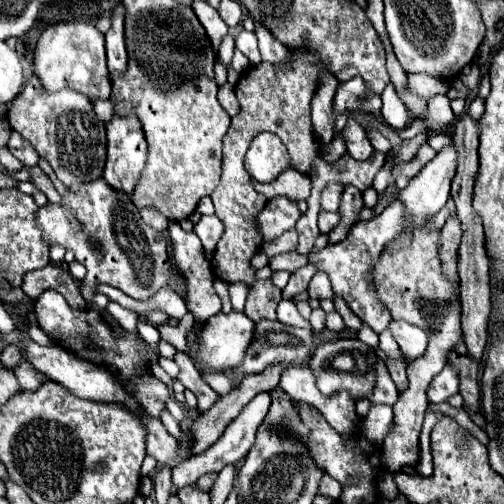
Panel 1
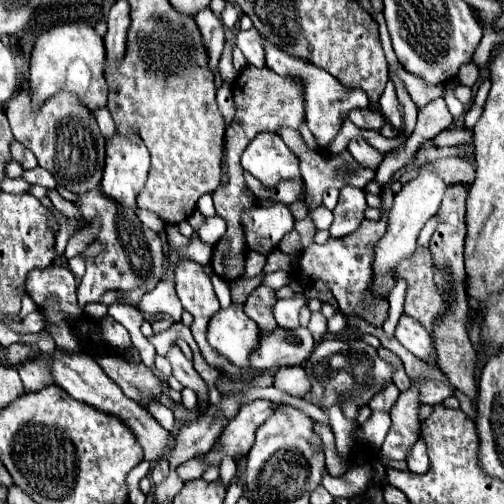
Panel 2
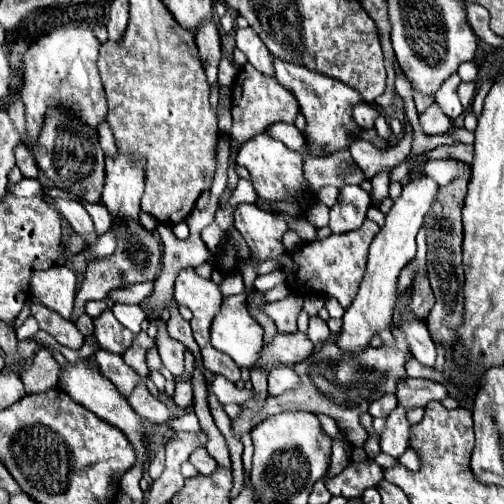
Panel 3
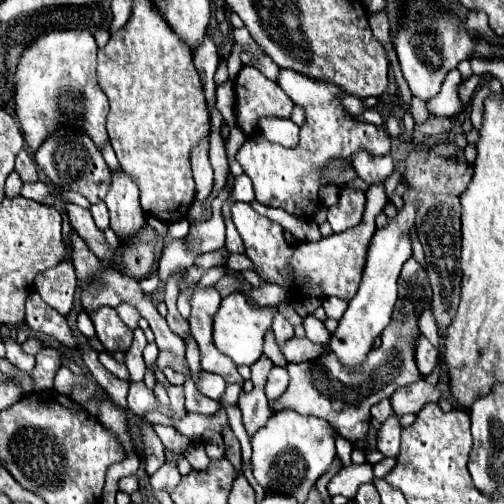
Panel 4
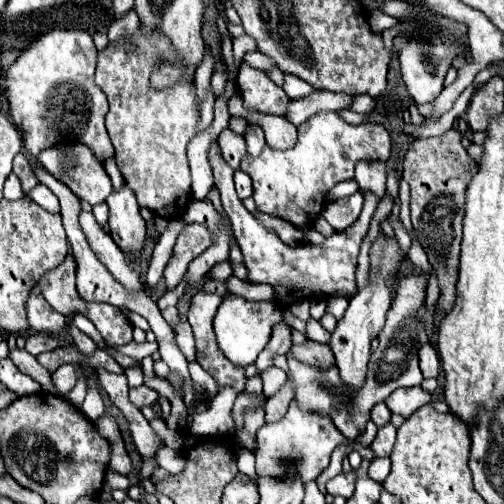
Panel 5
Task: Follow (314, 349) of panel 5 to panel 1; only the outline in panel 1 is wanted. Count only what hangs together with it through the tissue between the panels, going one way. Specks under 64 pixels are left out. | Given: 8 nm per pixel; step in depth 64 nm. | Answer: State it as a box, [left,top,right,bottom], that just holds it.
[232,320,314,384]

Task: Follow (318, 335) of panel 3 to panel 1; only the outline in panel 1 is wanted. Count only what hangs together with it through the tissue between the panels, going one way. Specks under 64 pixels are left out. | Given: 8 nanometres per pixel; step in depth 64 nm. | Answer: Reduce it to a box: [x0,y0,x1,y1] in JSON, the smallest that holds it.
[310,308,326,334]

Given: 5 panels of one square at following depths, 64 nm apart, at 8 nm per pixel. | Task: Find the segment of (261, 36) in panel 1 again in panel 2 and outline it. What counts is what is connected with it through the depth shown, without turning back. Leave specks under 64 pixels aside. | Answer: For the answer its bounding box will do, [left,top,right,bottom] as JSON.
[264,40,368,148]

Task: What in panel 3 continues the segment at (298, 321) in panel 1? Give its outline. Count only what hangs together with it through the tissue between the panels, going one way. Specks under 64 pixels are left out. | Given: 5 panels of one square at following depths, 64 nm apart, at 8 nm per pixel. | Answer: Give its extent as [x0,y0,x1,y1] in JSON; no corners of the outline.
[262,294,302,334]

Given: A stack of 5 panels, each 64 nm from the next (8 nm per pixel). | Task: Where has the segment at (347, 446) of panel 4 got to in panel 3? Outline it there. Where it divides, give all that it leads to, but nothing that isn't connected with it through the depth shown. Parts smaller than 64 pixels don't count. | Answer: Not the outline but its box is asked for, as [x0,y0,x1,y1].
[316,414,341,440]

